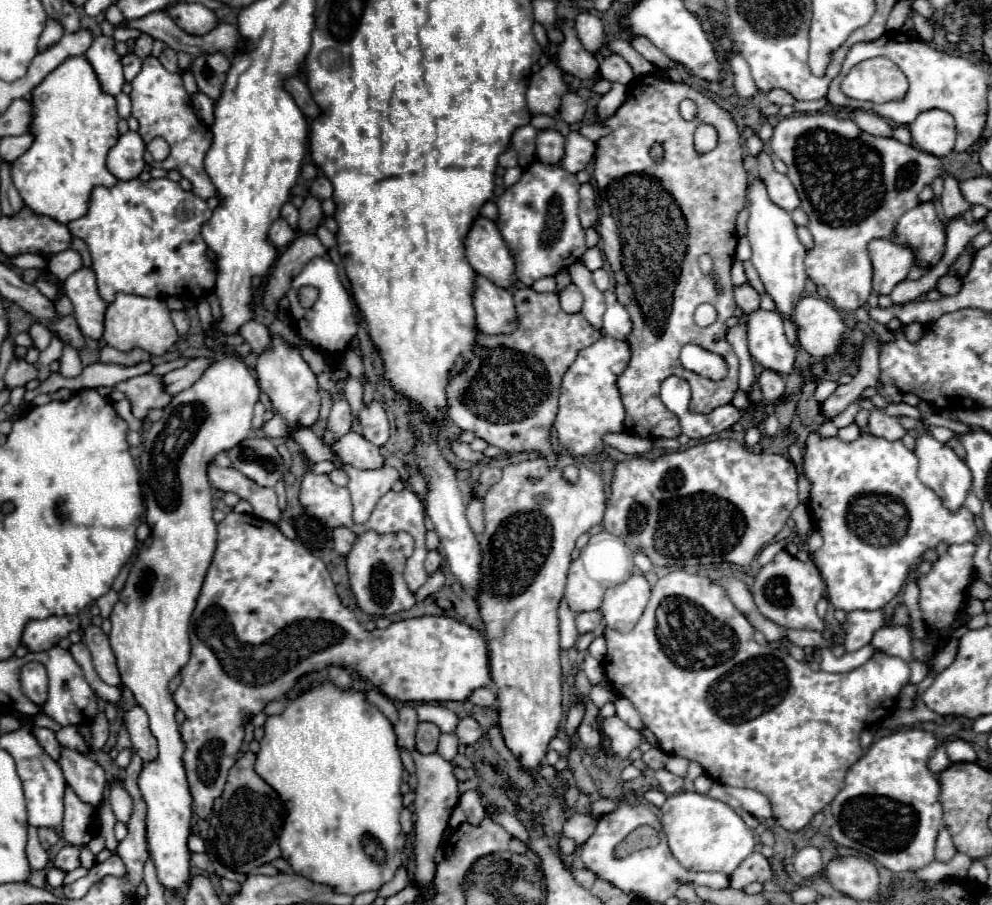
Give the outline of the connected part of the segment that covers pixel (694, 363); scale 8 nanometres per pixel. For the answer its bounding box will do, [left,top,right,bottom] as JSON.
[681,345,703,373]

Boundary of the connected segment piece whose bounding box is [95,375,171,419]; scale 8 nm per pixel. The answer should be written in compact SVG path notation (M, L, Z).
M139 375L133 379L127 379L123 383L117 383L115 387L97 387L95 391L103 397L109 397L109 393L117 389L125 393L127 401L131 403L131 411L137 419L145 419L145 413L149 409L163 409L169 405L171 397L165 393L161 377L155 375Z

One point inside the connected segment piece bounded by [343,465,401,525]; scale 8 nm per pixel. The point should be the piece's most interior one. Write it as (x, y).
(366, 487)

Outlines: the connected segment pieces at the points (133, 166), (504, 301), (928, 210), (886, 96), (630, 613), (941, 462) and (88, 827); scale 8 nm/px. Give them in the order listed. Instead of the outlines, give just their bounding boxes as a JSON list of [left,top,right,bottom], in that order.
[[107,131,145,181],[473,275,517,335],[891,201,947,271],[845,59,909,103],[601,575,649,631],[915,433,971,511],[63,787,97,847]]

